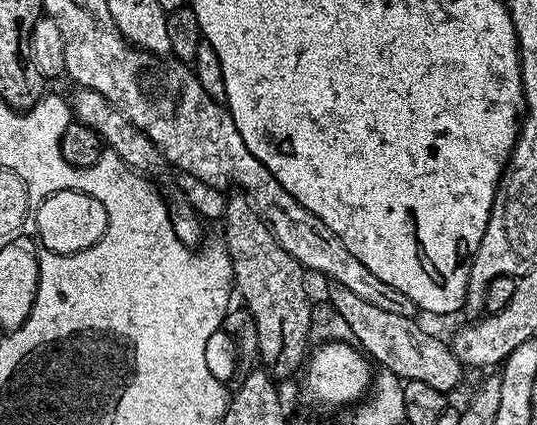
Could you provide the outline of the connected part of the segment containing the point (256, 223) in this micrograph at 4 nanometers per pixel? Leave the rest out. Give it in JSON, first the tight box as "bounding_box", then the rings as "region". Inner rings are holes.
{"bounding_box":[223,192,313,379],"region":[[[235,192],[225,206],[223,245],[229,254],[234,285],[242,294],[258,332],[262,355],[273,354],[270,371],[276,379],[287,378],[302,369],[309,347],[313,308],[307,288],[307,272],[275,238],[243,192]]]}

